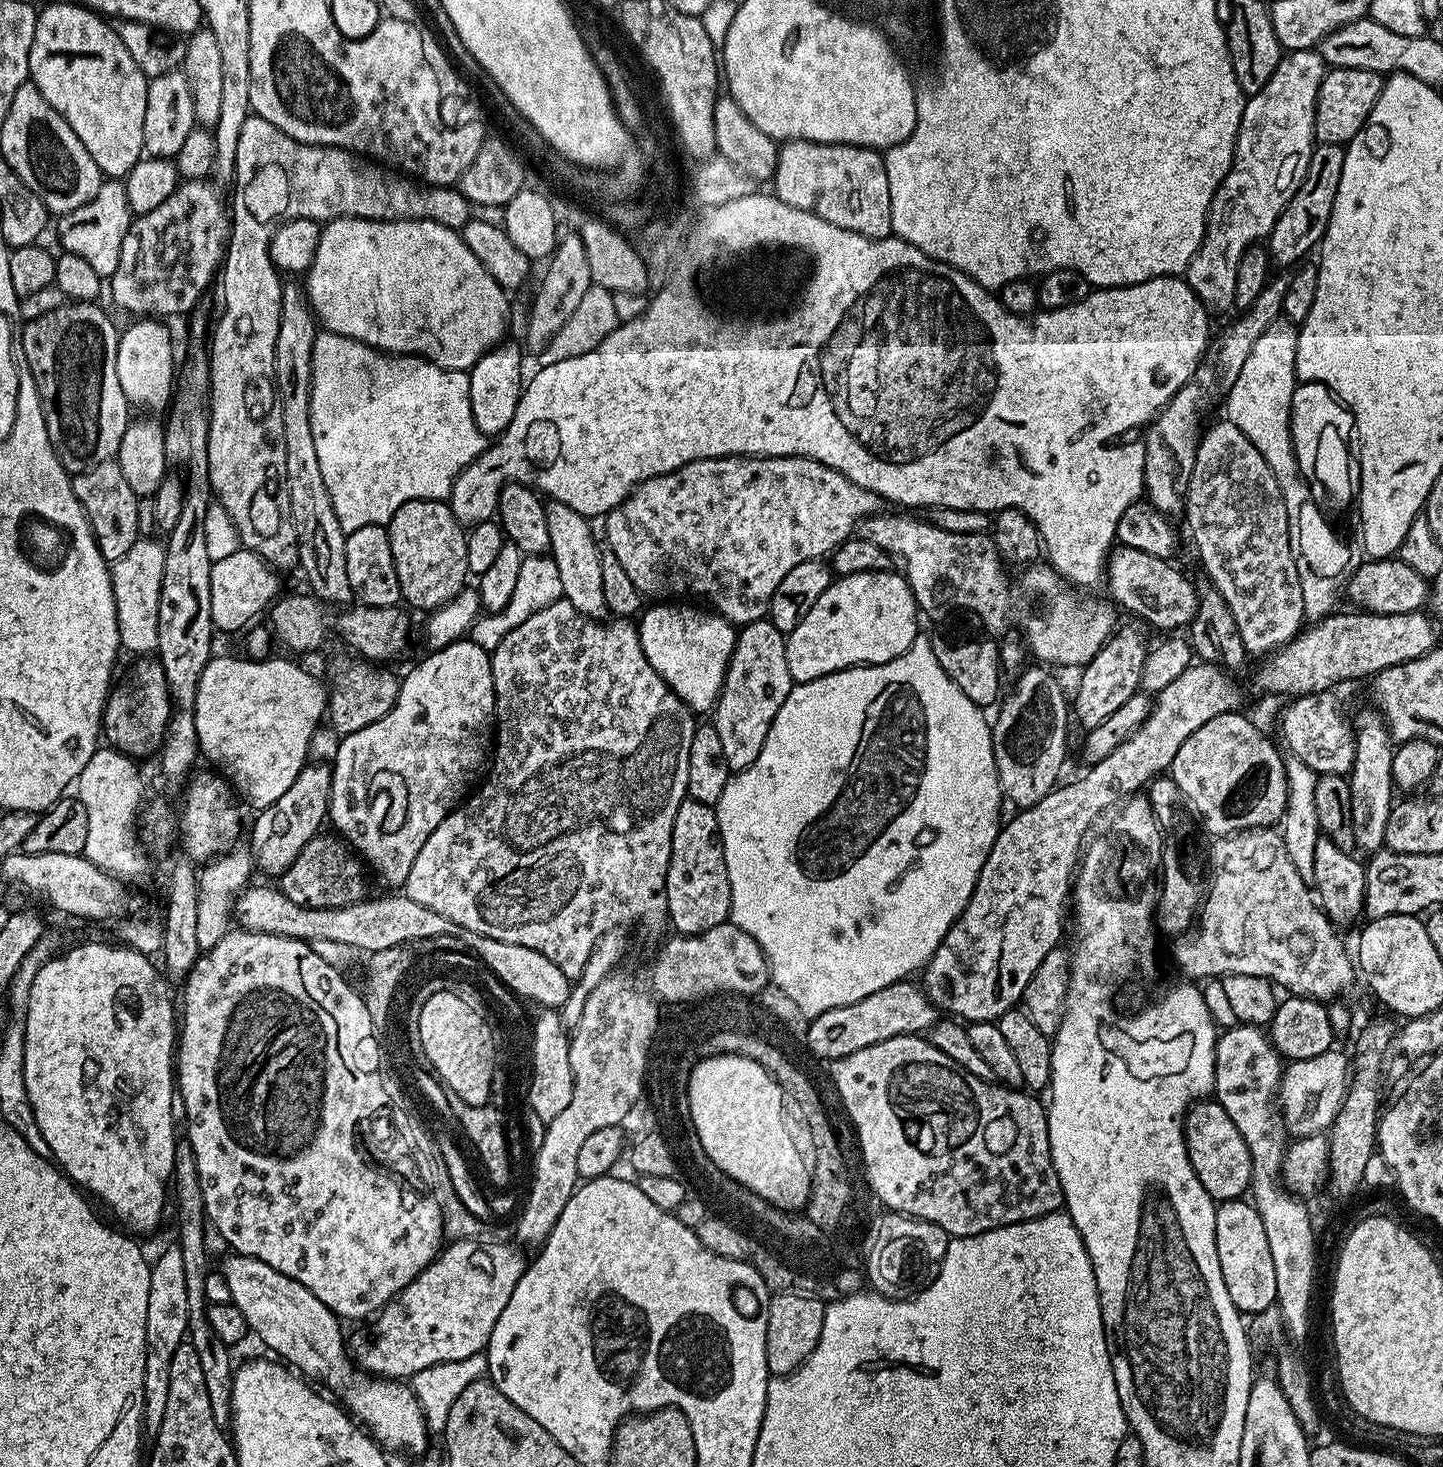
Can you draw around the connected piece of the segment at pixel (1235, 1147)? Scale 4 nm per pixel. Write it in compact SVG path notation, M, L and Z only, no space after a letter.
M1215 1099L1193 1103L1186 1113L1186 1143L1192 1169L1205 1190L1217 1202L1243 1197L1252 1182L1252 1155L1238 1126Z

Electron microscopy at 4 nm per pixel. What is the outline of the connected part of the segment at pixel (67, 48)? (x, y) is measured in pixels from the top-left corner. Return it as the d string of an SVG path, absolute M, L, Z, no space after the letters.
M72 2L72 4L52 4L49 8L41 7L39 9L34 30L34 42L30 46L28 75L31 83L38 86L38 90L46 98L46 102L50 102L50 106L54 106L56 113L68 123L70 130L74 130L74 134L78 134L82 146L86 146L90 158L94 158L94 162L100 167L101 173L105 177L123 178L127 176L129 170L145 155L142 122L146 122L146 94L148 93L149 77L144 75L141 68L134 62L134 58L130 58L130 50L126 50L126 46L122 46L122 38L118 38L115 27L107 19L101 18L93 12L91 8L82 8L79 3Z

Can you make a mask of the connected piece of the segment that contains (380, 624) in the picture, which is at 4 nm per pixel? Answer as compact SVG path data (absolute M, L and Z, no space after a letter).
M284 596L280 601L273 603L271 631L275 639L280 640L288 648L296 652L308 652L311 648L320 648L328 631L336 624L336 632L353 648L351 651L369 662L388 662L395 656L400 656L408 648L408 639L412 636L412 620L403 612L403 607L397 606L370 606L357 603L355 606L345 607L335 616L335 611L329 605L319 600L317 596Z

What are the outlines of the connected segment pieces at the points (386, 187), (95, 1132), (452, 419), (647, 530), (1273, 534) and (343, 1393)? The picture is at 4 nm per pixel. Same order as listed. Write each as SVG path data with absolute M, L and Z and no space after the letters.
M255 114L248 115L246 122L242 122L242 134L238 134L235 184L232 204L230 200L230 231L222 261L224 313L216 329L210 332L208 354L206 411L209 482L219 507L224 508L234 522L241 545L267 560L273 569L295 569L298 550L294 522L290 518L290 490L286 490L286 438L276 382L272 375L284 293L281 273L272 264L268 253L272 235L283 221L320 216L357 216L363 220L429 220L459 230L473 219L474 208L459 187L420 183L399 171L385 171L379 163L349 148L303 144L278 130L278 126L266 122L266 118Z
M82 944L61 953L46 964L35 976L27 1002L27 1022L24 1024L24 1068L27 1100L31 1104L38 1128L46 1139L48 1151L55 1163L63 1168L65 1175L83 1189L87 1188L122 1220L136 1230L150 1230L157 1226L164 1208L164 1188L173 1177L178 1147L174 1124L174 1102L176 1103L175 1053L178 1042L178 1014L174 1012L171 985L161 971L149 961L145 953L127 946L106 944Z
M327 330L316 333L312 351L312 393L310 394L310 430L314 434L314 446L318 450L318 462L322 466L322 479L326 481L326 490L330 490L330 502L334 502L334 514L342 522L342 530L347 534L362 530L362 526L383 524L387 526L401 506L411 500L443 500L452 495L452 487L458 474L468 472L475 460L483 457L489 443L489 437L480 432L474 422L474 410L470 410L470 378L468 372L459 372L438 366L422 356L402 356L389 354L339 336Z
M719 456L695 460L670 474L662 474L642 482L613 512L608 513L603 524L605 523L604 532L608 535L607 547L612 548L614 554L618 554L618 562L622 562L626 574L630 574L630 582L634 582L634 586L638 586L638 590L645 597L660 596L663 592L669 592L672 595L669 597L672 598L697 596L700 600L708 600L707 607L720 613L731 624L743 626L767 617L774 590L778 590L782 578L786 578L786 574L790 574L790 570L794 570L798 562L819 560L834 553L857 531L861 520L876 515L881 508L882 497L878 493L850 483L838 470L805 456Z
M1223 419L1210 425L1205 432L1203 429L1199 437L1196 457L1190 466L1189 472L1192 473L1188 476L1188 488L1186 484L1186 495L1182 500L1182 516L1188 519L1196 552L1212 579L1209 580L1211 587L1226 598L1226 606L1230 606L1230 614L1234 614L1234 622L1238 622L1238 634L1242 634L1245 653L1252 655L1253 652L1263 657L1290 643L1306 620L1302 586L1296 569L1294 536L1290 531L1290 509L1283 502L1277 503L1275 508L1268 501L1272 492L1274 496L1276 475L1268 471L1268 464L1258 446L1238 430L1236 421Z
M228 1254L222 1265L222 1271L226 1278L226 1286L230 1286L231 1303L236 1304L238 1310L242 1310L251 1335L253 1337L256 1335L270 1351L277 1352L272 1354L287 1362L309 1381L321 1380L329 1388L327 1389L329 1393L337 1392L332 1394L335 1394L339 1403L367 1429L377 1444L388 1450L412 1448L423 1438L424 1432L426 1433L424 1411L420 1409L418 1398L413 1394L411 1387L396 1378L377 1378L357 1367L350 1355L350 1348L344 1345L344 1332L340 1329L341 1321L336 1313L330 1311L314 1294L310 1294L306 1286L294 1282L286 1274L266 1266L266 1262L253 1256Z

